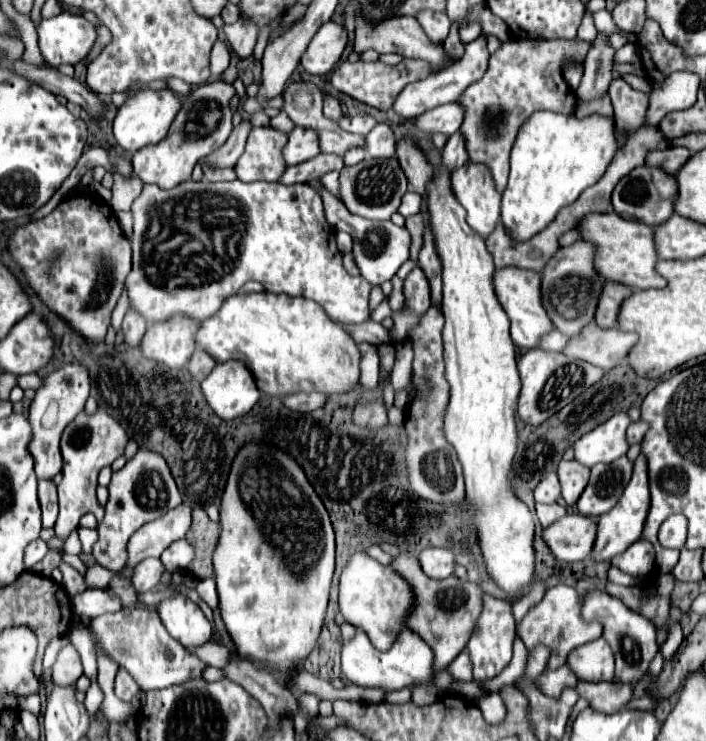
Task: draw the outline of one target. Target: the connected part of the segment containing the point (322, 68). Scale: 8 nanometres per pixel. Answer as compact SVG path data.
M334 21L324 23L318 29L318 33L312 37L306 53L300 59L304 71L308 71L312 75L330 73L334 69L334 65L340 61L346 41L348 41L348 35L342 25L338 25Z

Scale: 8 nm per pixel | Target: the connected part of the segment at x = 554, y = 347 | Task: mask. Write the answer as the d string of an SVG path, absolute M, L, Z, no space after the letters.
M552 331L552 333L548 333L542 339L540 349L546 349L546 351L564 351L566 343L570 343L570 337L568 335L562 335L560 331Z

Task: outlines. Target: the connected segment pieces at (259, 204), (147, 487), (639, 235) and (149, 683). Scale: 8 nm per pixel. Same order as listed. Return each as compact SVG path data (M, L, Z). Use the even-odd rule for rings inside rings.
M186 181L174 189L162 191L144 185L140 197L132 205L134 237L132 237L132 271L126 277L130 309L138 311L148 323L186 315L202 321L214 315L222 299L240 291L248 281L260 281L270 293L288 293L304 297L324 307L326 315L340 323L364 323L370 317L372 285L362 277L352 277L342 267L342 255L336 249L334 229L328 225L320 195L310 185L282 185L266 181Z
M138 449L138 453L120 471L112 475L108 491L110 491L110 499L104 507L106 515L102 523L96 527L98 541L93 547L93 555L102 567L110 571L120 571L126 563L126 543L130 535L138 531L144 523L158 519L166 511L178 507L182 499L178 495L178 487L170 475L166 461L148 449Z
M606 213L606 215L586 215L580 223L582 237L596 245L596 257L594 263L608 281L624 283L632 289L662 289L666 287L666 279L658 275L656 263L658 253L654 245L654 229L646 227L638 221L626 221L618 213Z
M120 609L118 613L106 613L92 619L90 627L96 637L96 647L118 667L126 669L142 691L186 683L194 677L202 677L206 669L206 663L168 635L158 613L152 609Z

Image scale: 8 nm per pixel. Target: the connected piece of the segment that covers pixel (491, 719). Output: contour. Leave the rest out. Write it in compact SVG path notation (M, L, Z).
M498 693L474 697L472 701L480 707L484 719L486 719L488 723L500 723L500 721L504 719L504 715L506 715L506 707L504 707L504 703L502 703L502 699L500 699Z

